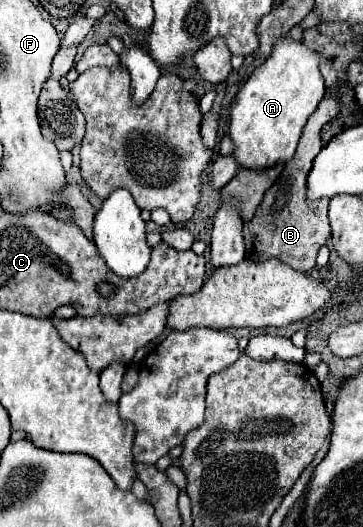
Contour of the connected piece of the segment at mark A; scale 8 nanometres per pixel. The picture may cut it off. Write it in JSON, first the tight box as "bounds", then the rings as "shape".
{"bounds":[229,36,325,170],"shape":[[[285,36],[271,52],[271,56],[255,68],[255,72],[249,76],[249,80],[243,84],[243,88],[237,92],[231,104],[231,124],[229,124],[229,138],[235,146],[233,158],[237,158],[239,166],[251,168],[251,170],[263,170],[271,168],[277,162],[287,162],[293,158],[297,142],[301,138],[301,130],[307,122],[307,118],[317,110],[319,102],[325,96],[325,80],[319,72],[319,54],[311,48],[307,48],[303,42],[295,42],[289,36]]]}

